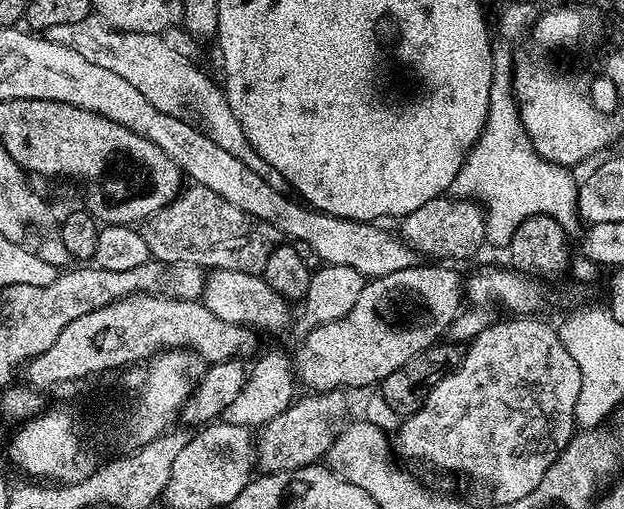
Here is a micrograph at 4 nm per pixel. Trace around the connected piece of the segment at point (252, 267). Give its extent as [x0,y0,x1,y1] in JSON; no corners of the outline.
[143,183,283,275]

